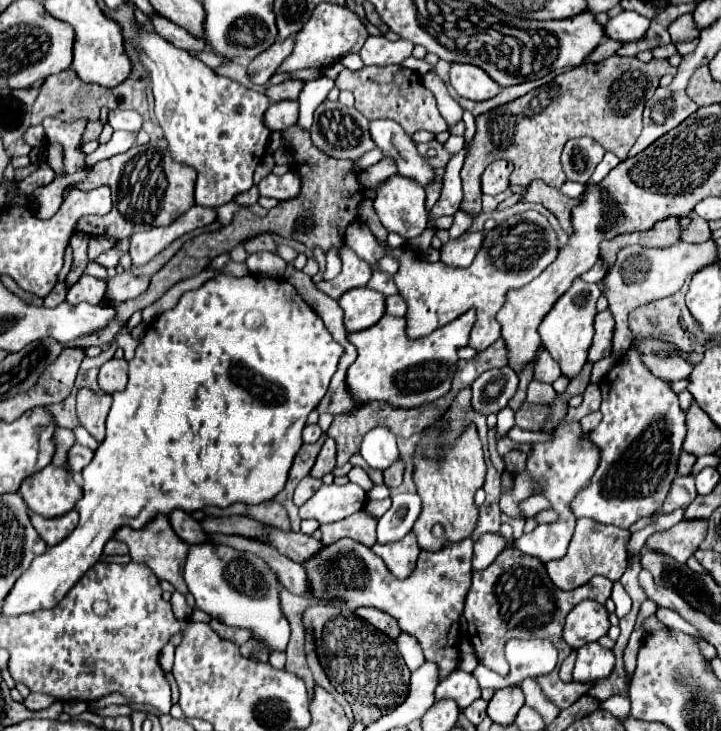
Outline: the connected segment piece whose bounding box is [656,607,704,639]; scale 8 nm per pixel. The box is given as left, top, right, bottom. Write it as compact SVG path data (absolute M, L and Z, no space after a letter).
M658 607L656 617L658 617L666 627L672 627L672 629L678 629L678 631L682 631L682 633L686 633L686 635L704 639L704 635L700 635L700 631L696 631L696 627L690 627L690 625L680 617L680 613L676 613L676 611L672 611L672 609L662 609L662 607Z

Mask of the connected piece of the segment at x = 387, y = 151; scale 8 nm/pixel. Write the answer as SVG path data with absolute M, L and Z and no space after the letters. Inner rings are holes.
M388 119L370 121L370 133L376 147L380 147L386 157L396 161L400 175L414 179L422 187L430 185L436 179L434 169L416 151L412 137L408 137L398 123L392 123Z

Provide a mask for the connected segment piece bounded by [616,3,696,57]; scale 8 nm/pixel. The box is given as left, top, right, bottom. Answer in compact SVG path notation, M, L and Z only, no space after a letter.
M688 3L688 5L668 5L660 15L656 15L652 19L652 25L648 29L648 33L640 39L640 41L632 41L632 43L626 43L622 45L616 55L626 55L626 57L634 57L636 53L640 51L646 51L646 49L654 49L658 45L668 45L670 43L670 35L668 35L668 25L678 19L680 15L684 13L692 13L696 7L696 3Z

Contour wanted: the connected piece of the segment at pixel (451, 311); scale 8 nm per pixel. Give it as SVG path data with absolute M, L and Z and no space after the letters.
M534 209L524 211L522 215L512 215L502 225L496 225L492 233L484 233L482 247L472 265L466 269L446 267L440 261L420 261L408 245L392 249L388 243L382 243L382 247L388 249L388 255L400 259L400 271L394 275L394 281L400 295L408 303L408 335L412 339L426 337L434 329L454 321L468 309L476 307L478 321L470 335L470 347L474 347L476 351L484 351L500 337L496 313L504 305L504 295L510 289L524 287L532 279L536 279L556 259L560 251L552 225L544 215Z

